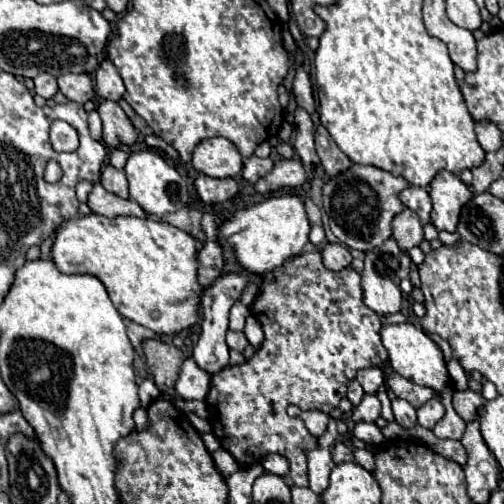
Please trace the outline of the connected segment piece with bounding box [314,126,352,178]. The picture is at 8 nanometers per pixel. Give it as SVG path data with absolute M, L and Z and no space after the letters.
M324 126L316 128L316 150L322 162L324 172L332 178L344 170L348 170L348 166L352 166L352 160L336 146L336 142L332 142L332 136L328 134L328 130L324 130Z

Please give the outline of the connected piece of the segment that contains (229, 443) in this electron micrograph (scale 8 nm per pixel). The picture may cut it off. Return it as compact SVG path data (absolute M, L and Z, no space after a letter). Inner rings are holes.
M312 248L312 250L308 250L308 252L302 252L302 254L298 254L298 256L290 258L290 260L286 260L286 262L284 262L282 266L278 266L276 270L270 270L268 274L264 274L264 282L262 282L260 292L256 294L256 298L254 298L254 302L252 302L252 306L250 306L250 312L256 316L256 320L260 322L260 326L262 326L262 330L264 330L264 342L262 342L260 350L256 350L256 354L252 356L252 360L248 360L246 364L242 364L242 366L226 366L226 368L220 370L218 374L214 374L214 378L212 378L212 390L210 390L210 394L206 396L206 404L208 404L208 412L210 412L208 420L210 420L210 424L212 424L214 436L220 440L220 444L222 444L228 452L234 454L234 458L236 458L244 468L248 468L248 466L260 462L262 456L266 456L268 452L276 452L276 454L282 454L282 456L288 458L292 484L294 484L294 486L308 486L308 460L306 460L306 454L304 454L304 452L306 452L306 450L312 450L312 446L316 446L316 438L306 430L306 426L304 426L304 422L302 422L300 418L290 418L290 416L286 414L286 408L288 408L290 404L296 404L300 410L320 410L320 412L324 412L324 414L330 414L334 408L338 408L340 400L346 396L346 386L356 378L358 370L362 370L362 368L372 368L372 366L382 368L384 362L388 360L388 352L384 350L384 346L382 346L382 342L380 342L380 328L382 328L382 322L380 322L378 314L372 312L370 308L366 308L364 302L362 302L360 274L358 274L356 270L352 270L352 268L344 268L344 270L340 270L340 272L328 270L328 268L322 264L322 254L320 254L320 250L316 250L316 248Z

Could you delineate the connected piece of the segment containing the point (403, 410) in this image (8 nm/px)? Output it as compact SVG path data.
M392 400L392 410L394 410L394 418L396 422L404 428L404 430L412 430L416 426L416 410L406 402L406 400Z

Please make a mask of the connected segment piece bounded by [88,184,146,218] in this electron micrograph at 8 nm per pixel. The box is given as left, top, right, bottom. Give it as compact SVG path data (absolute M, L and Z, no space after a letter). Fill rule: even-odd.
M94 184L94 188L90 190L88 206L94 214L102 214L102 216L108 216L108 218L116 218L116 216L146 218L146 212L134 200L118 198L116 194L106 192L102 188L102 184Z

